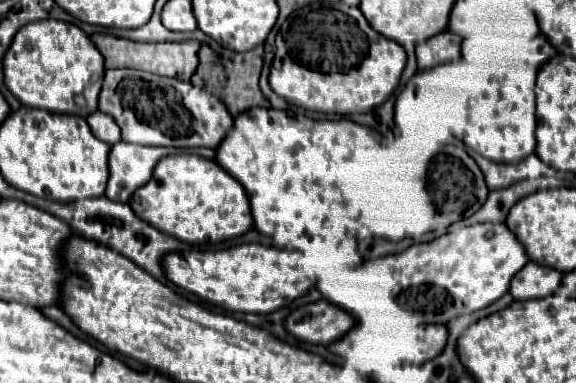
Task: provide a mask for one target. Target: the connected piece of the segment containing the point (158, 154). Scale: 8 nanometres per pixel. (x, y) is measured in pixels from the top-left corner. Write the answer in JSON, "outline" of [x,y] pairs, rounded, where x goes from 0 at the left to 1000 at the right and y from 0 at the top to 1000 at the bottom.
{"outline":[[[215,368],[194,379],[184,514],[205,530],[222,530],[226,509],[264,467],[271,426],[299,399],[306,399],[299,384],[250,384]]]}

